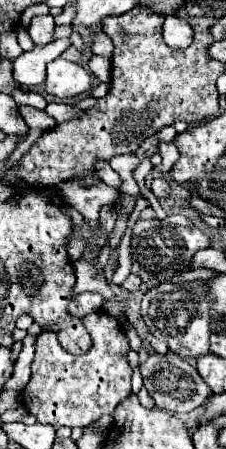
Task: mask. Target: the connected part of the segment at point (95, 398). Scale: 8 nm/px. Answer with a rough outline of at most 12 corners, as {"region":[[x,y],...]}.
{"region":[[115,318],[82,319],[83,356],[35,342],[21,402],[37,422],[89,426],[131,394]]}

